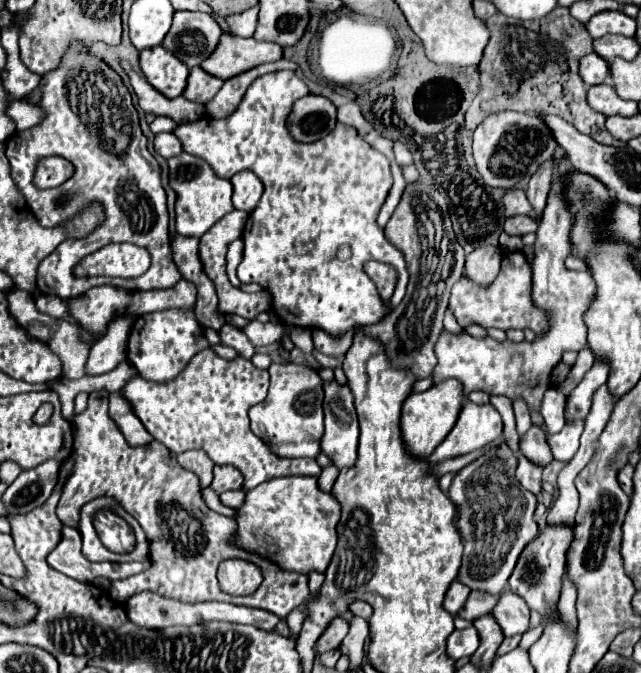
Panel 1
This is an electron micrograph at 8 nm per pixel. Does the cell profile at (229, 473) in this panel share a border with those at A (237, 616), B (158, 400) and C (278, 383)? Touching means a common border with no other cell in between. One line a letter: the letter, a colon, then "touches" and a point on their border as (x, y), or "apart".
A: apart
B: touches (237, 469)
C: apart

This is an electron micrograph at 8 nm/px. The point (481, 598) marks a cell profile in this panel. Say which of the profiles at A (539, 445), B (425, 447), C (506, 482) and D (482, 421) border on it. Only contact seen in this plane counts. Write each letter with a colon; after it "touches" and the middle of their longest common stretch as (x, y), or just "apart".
A: apart
B: apart
C: touches (485, 591)
D: apart

